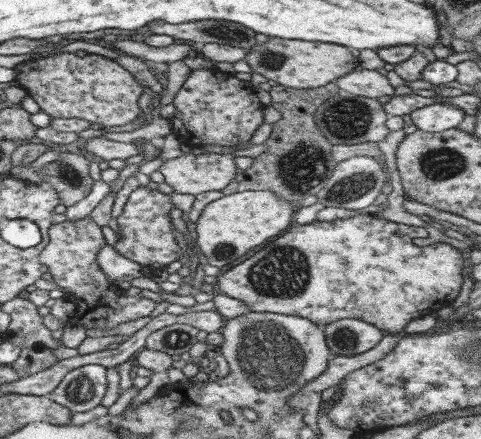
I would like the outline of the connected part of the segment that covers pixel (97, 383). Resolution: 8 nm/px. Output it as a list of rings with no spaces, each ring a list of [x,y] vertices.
[[[88,364],[66,374],[58,386],[46,396],[68,407],[73,413],[88,412],[100,405],[108,390],[107,368]]]

